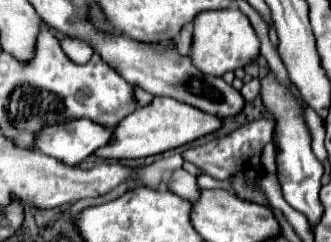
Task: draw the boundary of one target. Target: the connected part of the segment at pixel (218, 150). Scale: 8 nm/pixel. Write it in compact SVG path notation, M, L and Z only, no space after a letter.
M262 117L262 119L256 119L256 121L250 121L242 127L238 127L236 131L232 131L230 135L224 135L224 137L218 137L214 141L208 141L204 145L198 145L198 147L190 147L182 153L184 161L190 161L194 163L198 169L202 169L206 175L218 179L218 181L228 181L234 189L234 193L240 197L240 199L248 199L248 201L256 201L264 207L270 207L264 191L258 187L258 179L264 175L264 169L262 169L262 149L266 143L272 141L274 137L274 127L276 127L276 121L272 117Z

